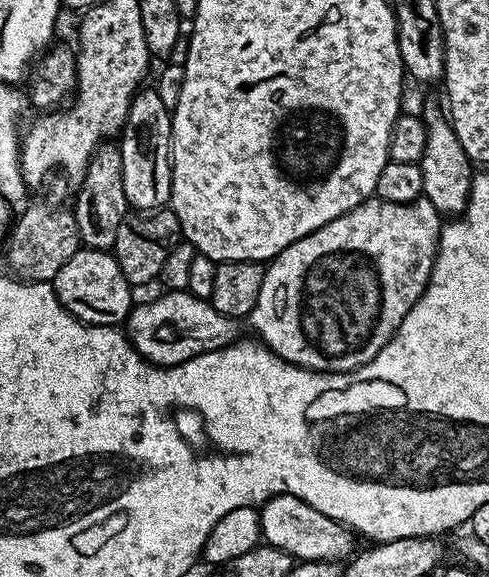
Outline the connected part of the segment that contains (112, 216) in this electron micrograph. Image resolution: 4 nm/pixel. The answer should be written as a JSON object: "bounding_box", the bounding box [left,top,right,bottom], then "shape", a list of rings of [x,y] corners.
{"bounding_box":[74,142,130,251],"shape":[[[101,142],[92,152],[78,186],[80,192],[76,195],[74,214],[81,244],[93,251],[111,251],[114,240],[118,238],[118,225],[122,225],[130,210],[126,189],[122,189],[122,157],[115,142]]]}

